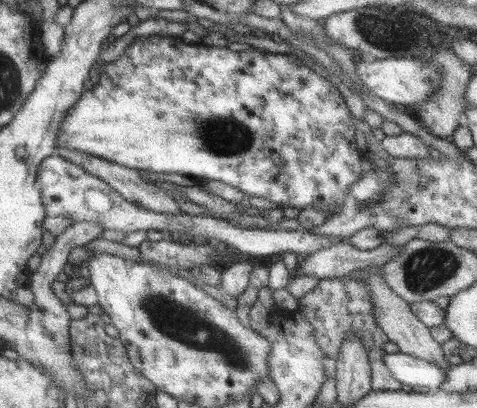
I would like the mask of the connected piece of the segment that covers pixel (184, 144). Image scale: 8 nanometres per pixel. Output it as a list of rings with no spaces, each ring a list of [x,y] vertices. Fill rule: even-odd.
[[[151,34],[139,37],[114,62],[102,67],[101,80],[92,90],[88,90],[83,99],[72,109],[70,116],[62,127],[59,146],[65,144],[70,148],[95,154],[99,157],[117,162],[126,167],[139,170],[151,170],[156,173],[182,174],[194,177],[198,181],[215,180],[234,186],[244,192],[248,197],[262,197],[274,202],[280,208],[293,207],[301,211],[305,208],[317,209],[327,212],[329,217],[339,214],[343,210],[343,202],[351,192],[351,186],[357,184],[363,176],[363,157],[367,152],[359,149],[355,142],[358,133],[355,121],[345,99],[333,85],[325,81],[321,75],[313,73],[305,63],[291,63],[291,54],[272,53],[268,50],[251,48],[246,51],[233,51],[228,46],[215,47],[199,43],[187,43],[183,36]]]

